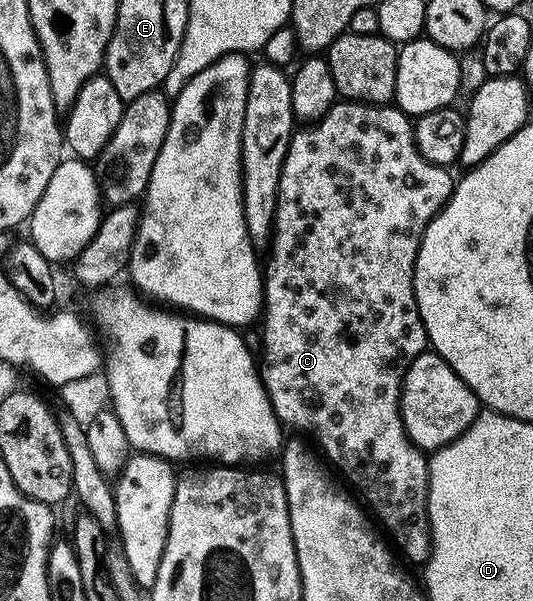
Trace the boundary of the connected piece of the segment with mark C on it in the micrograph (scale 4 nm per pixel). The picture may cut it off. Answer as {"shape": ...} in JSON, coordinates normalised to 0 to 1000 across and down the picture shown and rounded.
{"shape":[[[630,166],[606,195],[589,205],[555,213],[546,226],[518,324],[516,368],[505,413],[508,429],[497,434],[493,463],[493,589],[484,589],[482,616],[516,694],[523,705],[540,715],[555,714],[561,720],[578,720],[606,745],[604,759],[615,769],[621,765],[666,805],[664,819],[683,835],[689,832],[696,839],[694,852],[702,865],[726,879],[724,892],[737,902],[739,912],[750,922],[756,918],[767,932],[786,937],[799,937],[809,928],[809,872],[801,849],[805,760],[795,749],[771,735],[760,717],[749,689],[749,659],[756,649],[760,617],[775,604],[775,597],[795,587],[805,574],[797,537],[790,531],[779,496],[779,433],[805,371],[839,343],[846,319],[854,316],[856,296],[846,295],[846,286],[841,276],[805,271],[805,265],[790,258],[779,236],[773,196],[754,181],[734,171],[692,175],[687,168]]]}

